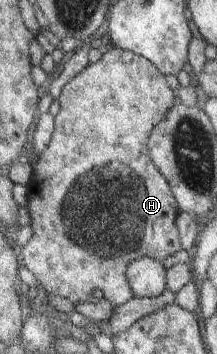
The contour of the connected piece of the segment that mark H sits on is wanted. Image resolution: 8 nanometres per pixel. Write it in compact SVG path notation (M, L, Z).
M112 48L108 50L101 59L96 63L88 63L88 65L73 77L67 83L60 93L59 97L59 113L54 116L54 130L51 136L51 141L47 145L47 149L41 153L35 169L31 174L31 183L27 185L30 193L28 194L27 209L29 217L31 217L31 227L33 227L33 235L31 239L24 245L20 251L19 258L29 271L37 278L40 285L45 288L47 293L57 295L57 297L65 298L72 302L75 306L79 303L89 303L93 297L95 289L101 289L104 299L108 302L111 301L113 305L120 306L127 303L134 297L133 291L127 283L126 271L128 265L136 259L142 257L150 257L163 263L163 260L175 253L181 251L182 245L177 231L176 219L179 212L177 200L171 187L166 179L161 177L161 173L155 169L155 165L151 163L147 151L147 139L153 131L155 125L159 125L165 119L167 111L173 107L175 102L178 102L174 91L167 85L165 76L143 56L136 53L121 49Z

